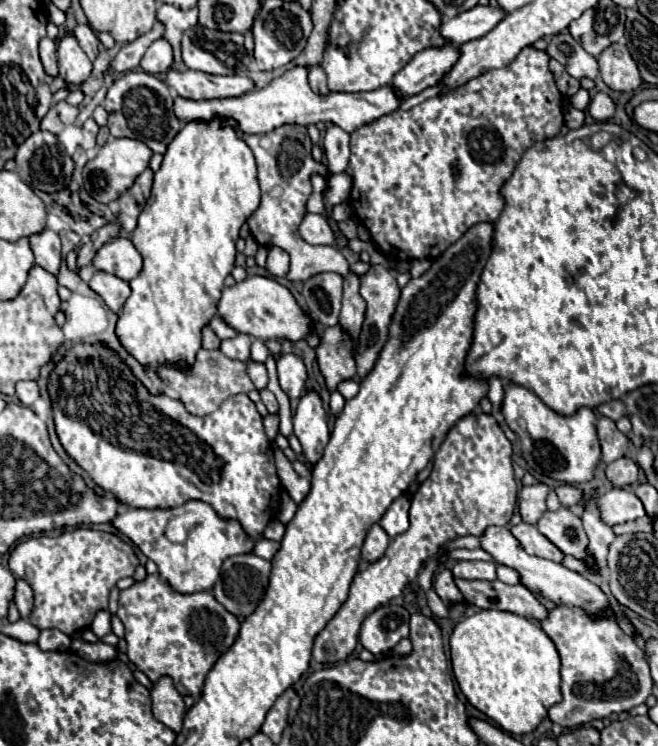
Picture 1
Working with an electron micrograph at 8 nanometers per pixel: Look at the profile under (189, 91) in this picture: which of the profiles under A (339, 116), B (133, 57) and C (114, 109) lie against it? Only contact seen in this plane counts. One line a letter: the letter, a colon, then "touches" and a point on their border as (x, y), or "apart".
A: touches (214, 98)
B: apart
C: touches (168, 86)

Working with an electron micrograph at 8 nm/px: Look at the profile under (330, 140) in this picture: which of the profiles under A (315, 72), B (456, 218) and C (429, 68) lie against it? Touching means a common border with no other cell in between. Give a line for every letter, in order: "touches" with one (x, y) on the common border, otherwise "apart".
A: apart
B: touches (349, 152)
C: apart

